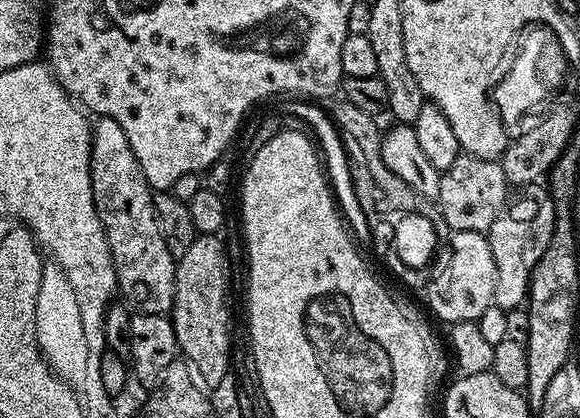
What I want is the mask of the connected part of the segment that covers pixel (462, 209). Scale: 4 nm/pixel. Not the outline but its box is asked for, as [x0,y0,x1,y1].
[438,153,510,232]

